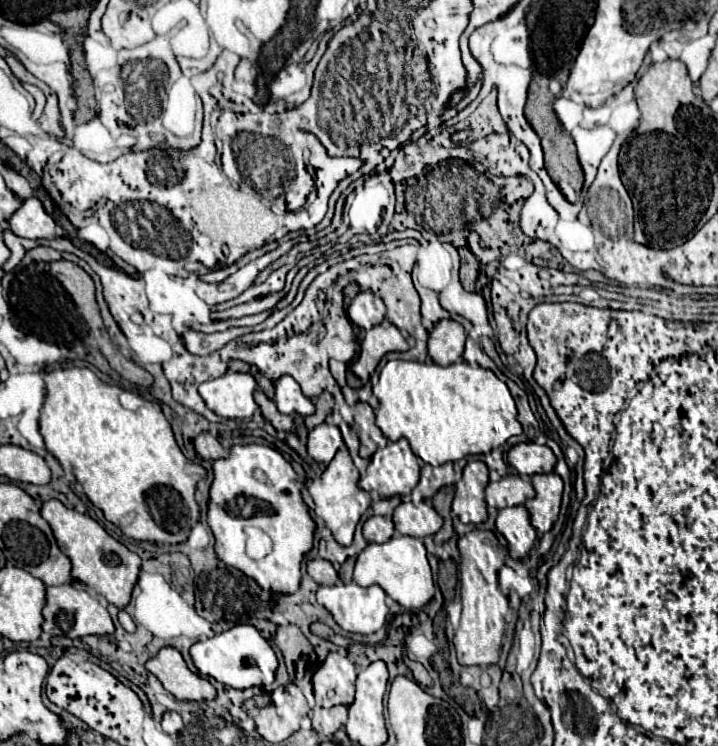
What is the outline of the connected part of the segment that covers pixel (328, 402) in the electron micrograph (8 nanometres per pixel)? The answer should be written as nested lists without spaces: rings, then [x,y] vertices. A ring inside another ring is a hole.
[[[323,391],[323,393],[321,393],[321,395],[319,395],[317,398],[317,402],[315,404],[315,413],[310,416],[307,416],[304,419],[304,423],[308,430],[312,430],[315,425],[323,423],[326,417],[331,413],[333,405],[334,399],[332,395],[327,391]]]

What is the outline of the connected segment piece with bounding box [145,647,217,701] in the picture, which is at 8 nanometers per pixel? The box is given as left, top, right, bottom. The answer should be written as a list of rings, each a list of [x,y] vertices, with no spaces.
[[[163,647],[145,663],[145,667],[163,683],[169,693],[181,701],[211,701],[217,695],[215,687],[207,679],[193,673],[181,653],[173,647]]]

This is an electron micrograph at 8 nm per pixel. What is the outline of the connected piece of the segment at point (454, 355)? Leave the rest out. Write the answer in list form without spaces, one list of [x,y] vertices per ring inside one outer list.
[[[443,319],[435,325],[435,329],[429,335],[429,357],[437,365],[451,365],[461,359],[465,349],[467,333],[461,323],[453,319]]]

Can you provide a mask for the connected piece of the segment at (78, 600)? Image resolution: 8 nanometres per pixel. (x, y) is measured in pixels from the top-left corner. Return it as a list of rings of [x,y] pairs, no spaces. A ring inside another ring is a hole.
[[[73,585],[47,587],[47,601],[43,607],[43,631],[51,635],[65,635],[69,639],[85,637],[85,635],[111,635],[115,631],[109,611],[95,601],[89,593],[73,589]]]

